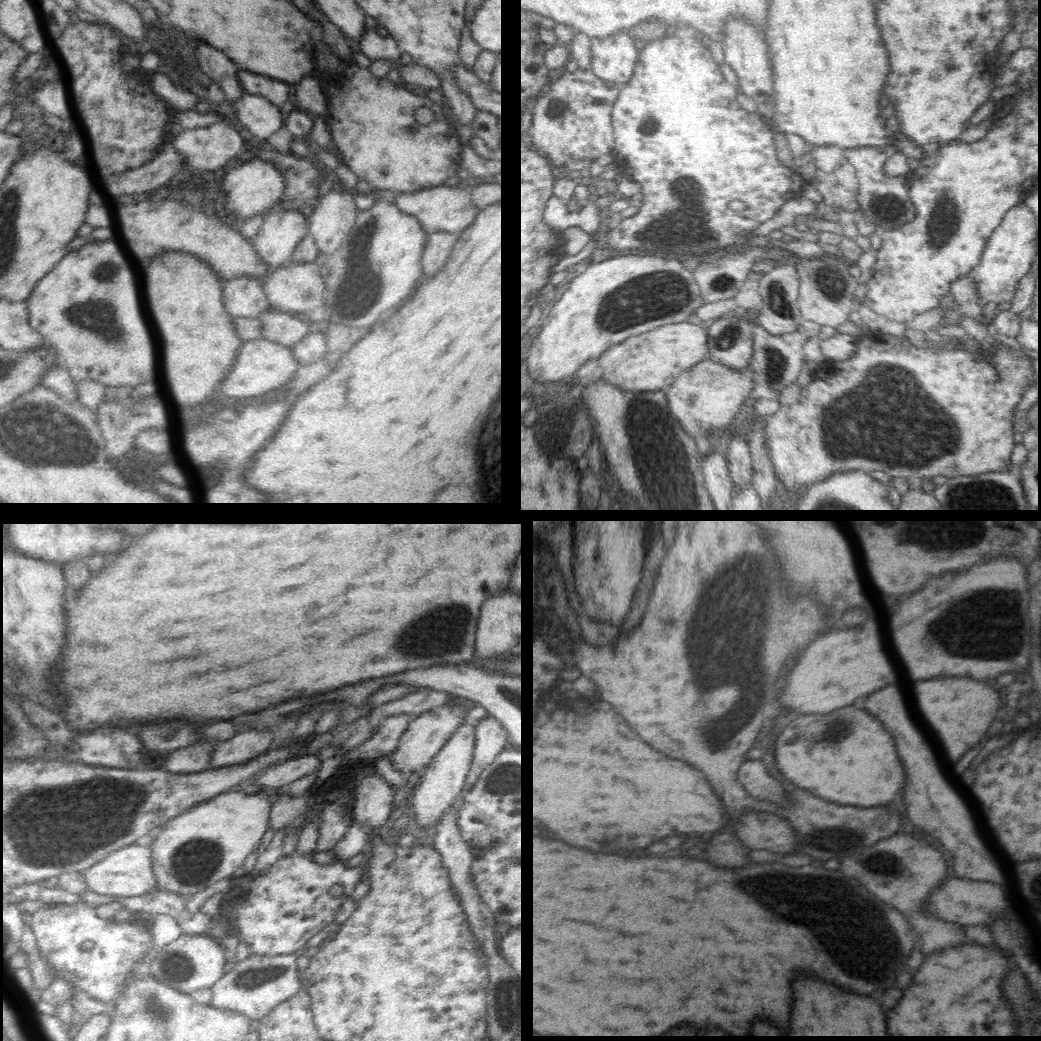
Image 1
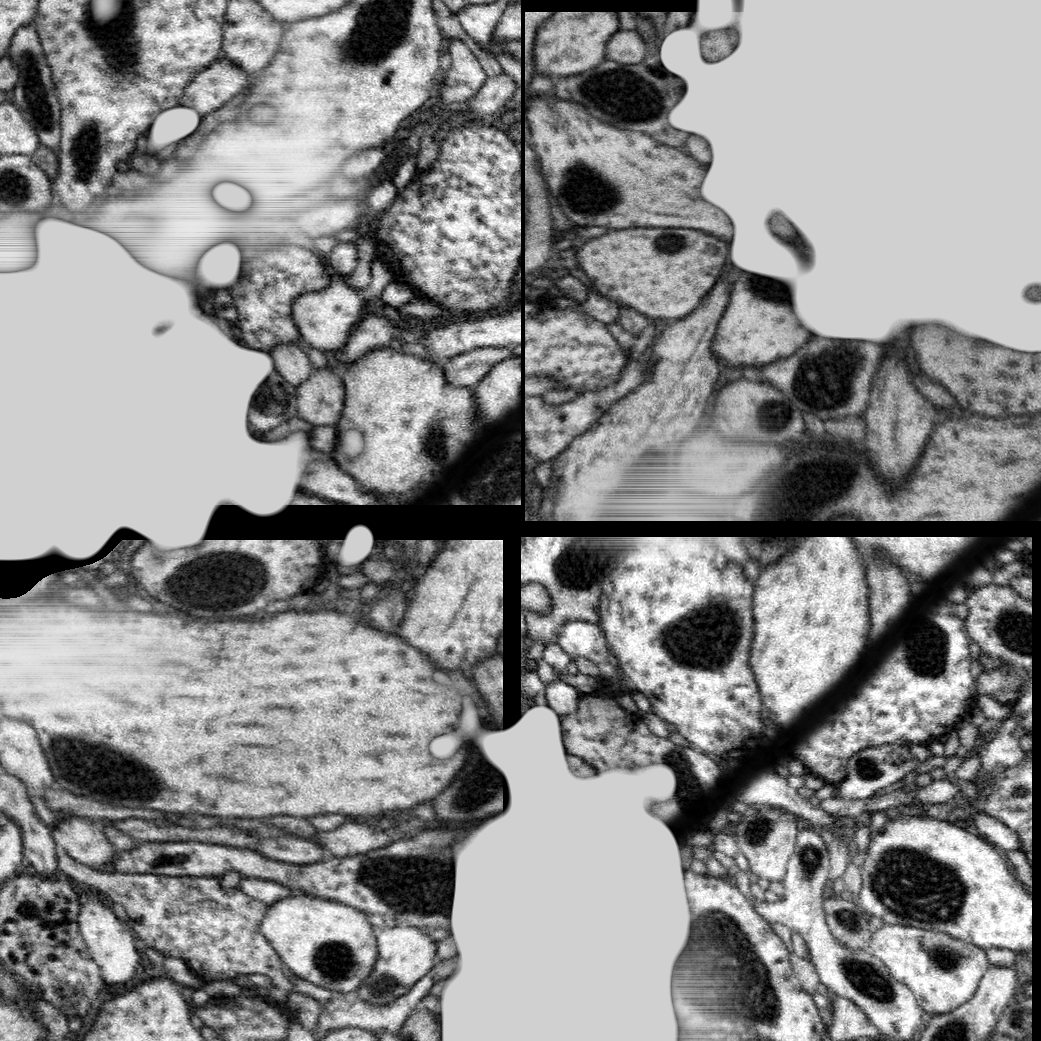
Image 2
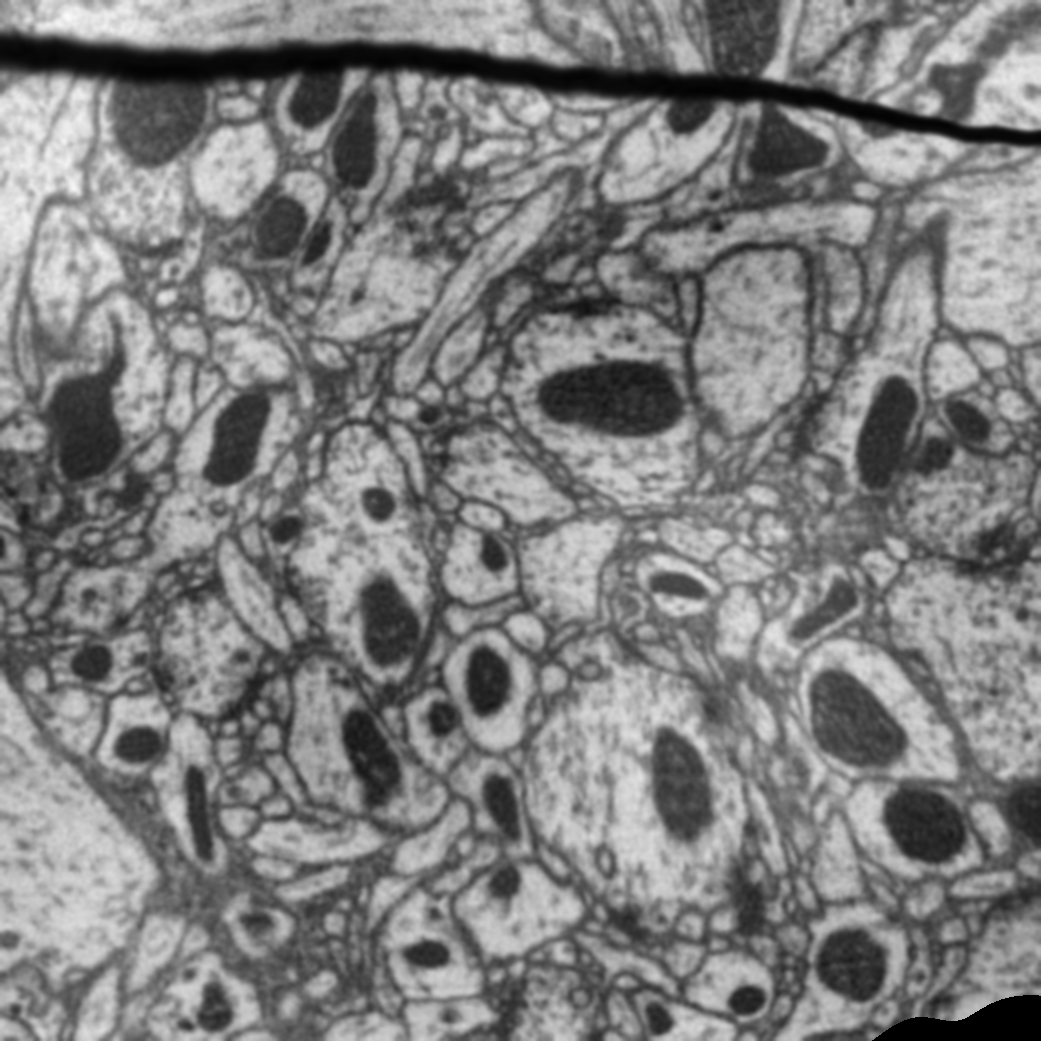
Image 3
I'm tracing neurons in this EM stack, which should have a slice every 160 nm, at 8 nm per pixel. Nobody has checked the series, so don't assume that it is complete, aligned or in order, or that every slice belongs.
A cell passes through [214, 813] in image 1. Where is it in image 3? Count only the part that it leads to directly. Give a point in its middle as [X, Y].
[231, 171]

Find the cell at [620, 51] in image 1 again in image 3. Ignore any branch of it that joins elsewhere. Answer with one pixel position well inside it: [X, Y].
[951, 369]

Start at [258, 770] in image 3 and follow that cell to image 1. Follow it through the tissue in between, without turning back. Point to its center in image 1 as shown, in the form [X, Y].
[277, 327]

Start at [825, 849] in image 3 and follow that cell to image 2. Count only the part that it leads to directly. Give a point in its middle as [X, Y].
[850, 1024]

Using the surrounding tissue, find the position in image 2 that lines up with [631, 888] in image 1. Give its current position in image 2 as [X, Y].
[1006, 458]

